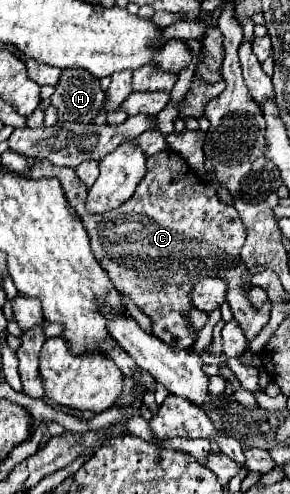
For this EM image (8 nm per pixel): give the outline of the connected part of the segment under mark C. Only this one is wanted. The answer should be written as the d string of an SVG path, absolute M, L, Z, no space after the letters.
M161 151L147 157L147 177L137 185L135 195L119 209L111 209L103 215L87 213L87 189L79 185L73 169L59 169L49 165L49 161L37 161L29 175L33 179L57 177L61 181L67 201L75 207L89 233L95 259L103 265L113 285L129 295L151 319L151 333L167 345L181 349L193 347L195 337L189 331L185 313L191 309L191 287L203 277L221 277L227 281L225 301L247 341L253 341L267 325L271 301L267 299L261 307L253 307L245 293L251 281L239 251L247 233L237 209L223 205L215 187L203 183L175 151Z

